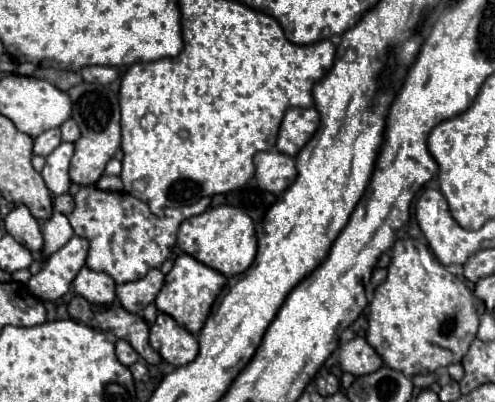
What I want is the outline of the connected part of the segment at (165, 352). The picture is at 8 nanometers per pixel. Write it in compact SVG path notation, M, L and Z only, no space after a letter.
M162 312L152 324L150 346L172 366L184 366L198 356L198 338Z

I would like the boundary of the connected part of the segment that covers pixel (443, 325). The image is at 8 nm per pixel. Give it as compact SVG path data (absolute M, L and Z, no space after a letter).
M414 238L398 240L390 254L388 276L376 288L374 300L370 302L366 332L366 340L370 342L370 346L374 346L374 350L378 350L384 364L390 366L392 370L406 374L408 378L416 374L430 374L436 368L460 362L470 342L476 338L476 332L478 332L478 312L474 306L472 288L464 280L450 274L422 242Z

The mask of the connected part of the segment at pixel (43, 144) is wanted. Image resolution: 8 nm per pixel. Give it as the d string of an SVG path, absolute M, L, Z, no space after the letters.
M52 128L42 132L38 138L34 138L34 154L38 156L48 156L54 148L58 148L62 144L60 138L60 128Z

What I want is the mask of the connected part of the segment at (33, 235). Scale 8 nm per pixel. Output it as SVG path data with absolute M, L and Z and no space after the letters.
M16 206L4 220L6 232L14 236L22 246L26 246L30 252L42 252L44 248L44 236L40 232L40 226L36 218L28 212L26 206Z

